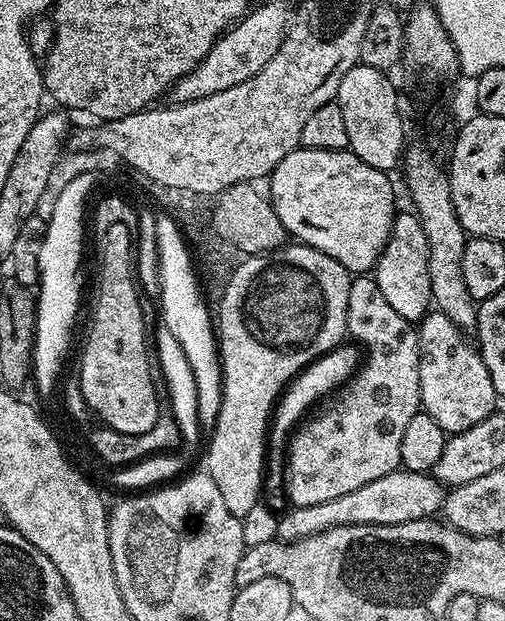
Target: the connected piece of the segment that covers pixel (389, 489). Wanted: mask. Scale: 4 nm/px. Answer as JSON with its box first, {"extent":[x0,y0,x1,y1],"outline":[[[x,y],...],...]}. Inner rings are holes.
{"extent":[276,470,445,542],"outline":[[[397,470],[390,474],[382,474],[382,478],[377,478],[375,482],[361,486],[358,490],[350,490],[350,494],[342,494],[342,498],[318,502],[318,506],[289,507],[278,519],[276,535],[287,542],[322,534],[334,526],[355,524],[390,526],[411,520],[426,520],[435,517],[443,509],[445,495],[445,485],[441,484],[435,475]]]}

